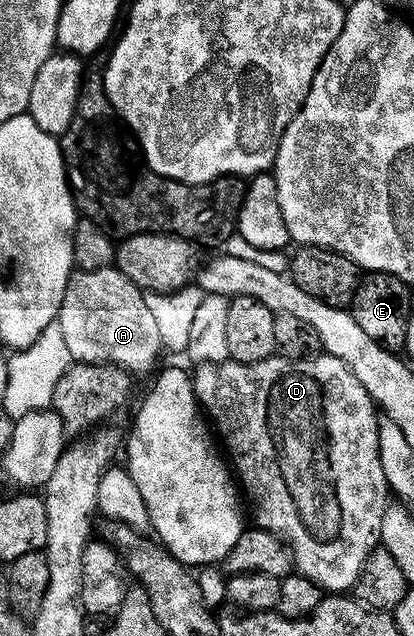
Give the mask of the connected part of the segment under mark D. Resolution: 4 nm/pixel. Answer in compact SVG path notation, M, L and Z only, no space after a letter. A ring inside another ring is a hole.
M274 354L267 357L263 362L255 362L254 364L238 364L236 360L227 359L219 364L202 364L196 371L192 373L192 377L197 402L201 405L204 415L211 421L216 435L218 437L221 435L225 439L225 448L230 452L230 457L245 458L247 448L249 448L249 452L253 452L251 448L255 448L255 452L257 450L263 452L263 454L269 452L269 456L271 456L271 448L273 448L275 470L277 470L277 474L281 478L281 480L273 478L275 480L275 490L279 490L283 494L283 488L281 488L281 484L283 484L287 494L289 494L289 498L285 496L285 500L283 500L281 496L275 496L275 500L273 500L273 496L259 494L257 496L259 498L259 505L263 504L265 506L267 504L267 506L273 506L273 508L254 509L253 516L257 518L255 520L256 527L275 534L279 539L288 544L290 552L293 553L294 569L300 575L311 578L311 582L318 584L326 593L348 593L357 583L359 574L363 570L363 562L371 554L371 550L378 547L380 524L383 522L387 505L385 496L388 497L390 495L390 488L384 480L383 468L380 466L379 460L379 434L377 433L379 416L375 411L373 399L367 394L367 390L363 390L359 378L355 378L355 374L351 374L349 367L343 362L339 362L339 358L326 354L309 354L300 360L289 360L280 354Z

